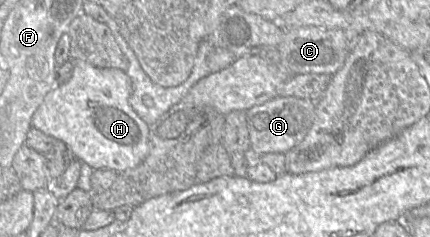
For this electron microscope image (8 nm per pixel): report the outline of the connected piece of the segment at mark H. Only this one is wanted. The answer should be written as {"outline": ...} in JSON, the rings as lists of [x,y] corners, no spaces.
{"outline":[[[83,60],[70,61],[74,65],[72,77],[47,93],[33,114],[32,127],[65,142],[76,159],[95,170],[122,172],[138,166],[149,152],[149,125],[130,105],[131,78],[118,68],[99,68]]]}

